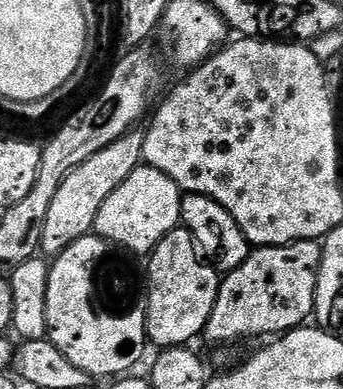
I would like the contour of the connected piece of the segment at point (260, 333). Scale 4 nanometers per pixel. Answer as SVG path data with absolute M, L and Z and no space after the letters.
M294 241L292 245L256 248L247 256L245 263L241 263L241 267L220 280L217 303L213 303L213 315L209 315L207 320L205 337L215 345L231 345L234 341L247 341L250 337L270 338L300 328L306 322L303 320L310 318L315 311L315 292L322 258L323 247L319 241Z

